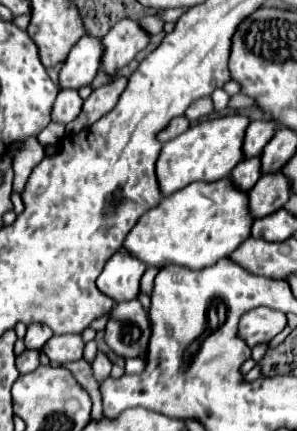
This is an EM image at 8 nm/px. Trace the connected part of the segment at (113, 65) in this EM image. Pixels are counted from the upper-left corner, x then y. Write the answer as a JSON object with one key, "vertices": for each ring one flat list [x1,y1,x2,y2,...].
{"vertices":[[123,19,103,37,105,53,101,61,101,71,109,77,115,77,121,67,133,61,133,57,147,47,147,43,149,35,137,25,137,21]]}

